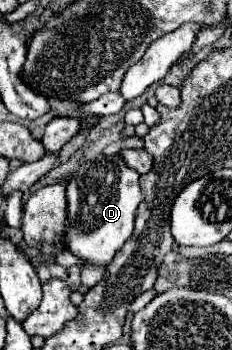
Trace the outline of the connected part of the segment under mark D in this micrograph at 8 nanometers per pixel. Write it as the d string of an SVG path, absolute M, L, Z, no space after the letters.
M100 154L94 160L84 162L70 178L68 188L68 218L64 230L64 242L72 254L86 260L92 266L110 264L112 256L130 238L134 228L134 212L142 200L140 174L128 168L120 154Z

